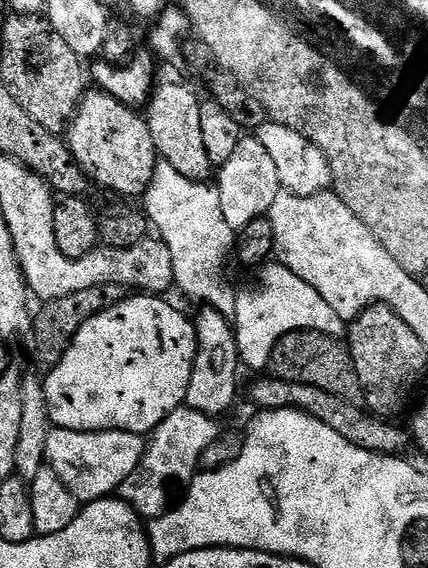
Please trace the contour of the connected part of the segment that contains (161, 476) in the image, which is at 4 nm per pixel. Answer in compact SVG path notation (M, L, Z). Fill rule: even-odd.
M181 406L174 409L150 433L142 462L138 462L134 474L122 482L118 490L119 499L126 501L145 521L151 522L163 516L170 507L168 487L171 484L191 484L192 477L197 475L200 468L202 450L206 450L206 446L210 446L210 442L221 434L221 425L216 424L219 424L217 417L207 416L193 408Z

